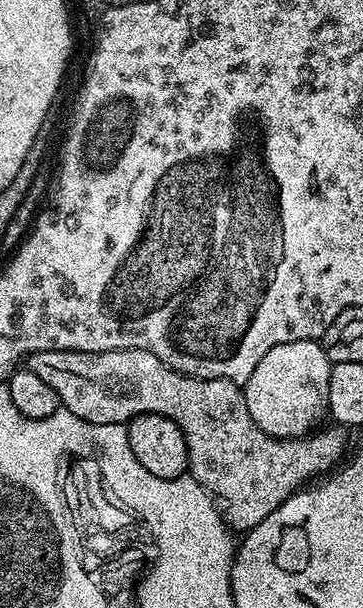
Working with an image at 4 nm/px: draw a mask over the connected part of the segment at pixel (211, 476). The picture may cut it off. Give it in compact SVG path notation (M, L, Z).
M48 350L29 355L27 368L55 388L64 409L91 424L125 424L140 414L158 414L167 416L167 420L175 420L187 440L188 473L214 499L229 505L224 507L223 517L233 532L254 530L259 523L267 520L267 516L271 516L271 512L275 512L275 508L279 508L279 504L283 504L283 500L290 498L310 480L328 475L346 457L344 429L321 428L303 438L273 438L260 430L255 420L251 420L244 389L238 383L226 378L192 378L190 374L181 374L163 364L163 360L150 350L108 350L98 354Z

